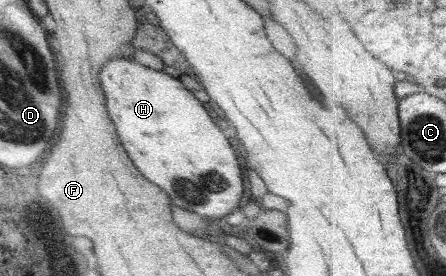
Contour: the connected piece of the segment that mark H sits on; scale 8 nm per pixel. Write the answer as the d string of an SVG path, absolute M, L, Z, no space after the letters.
M110 58L102 66L98 77L106 99L108 115L134 167L144 175L144 179L158 185L171 199L171 203L186 211L214 219L238 210L244 191L238 161L240 156L236 156L226 133L222 133L218 125L212 123L200 101L188 89L184 89L178 79L128 59L130 58Z

